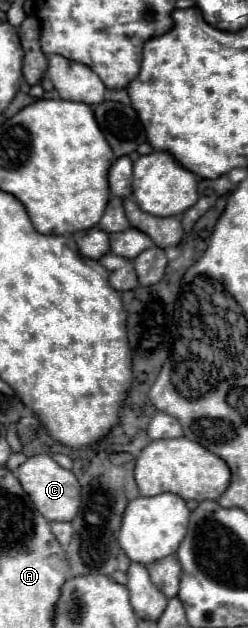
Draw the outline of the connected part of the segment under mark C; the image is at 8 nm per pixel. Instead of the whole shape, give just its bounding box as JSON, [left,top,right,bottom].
[18,454,80,522]

